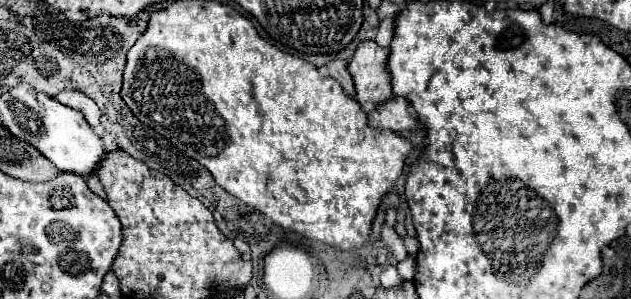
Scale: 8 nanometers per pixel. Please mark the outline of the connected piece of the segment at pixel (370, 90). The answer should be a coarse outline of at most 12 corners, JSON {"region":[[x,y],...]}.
{"region":[[357,46],[349,72],[357,100],[393,96],[389,48]]}

